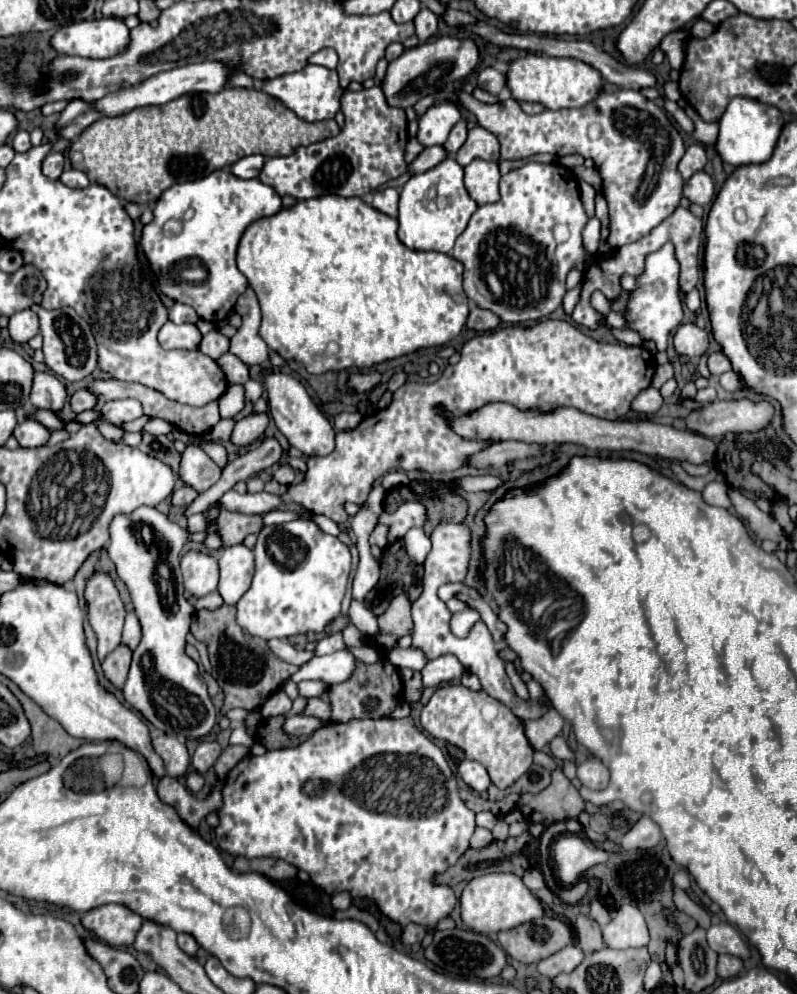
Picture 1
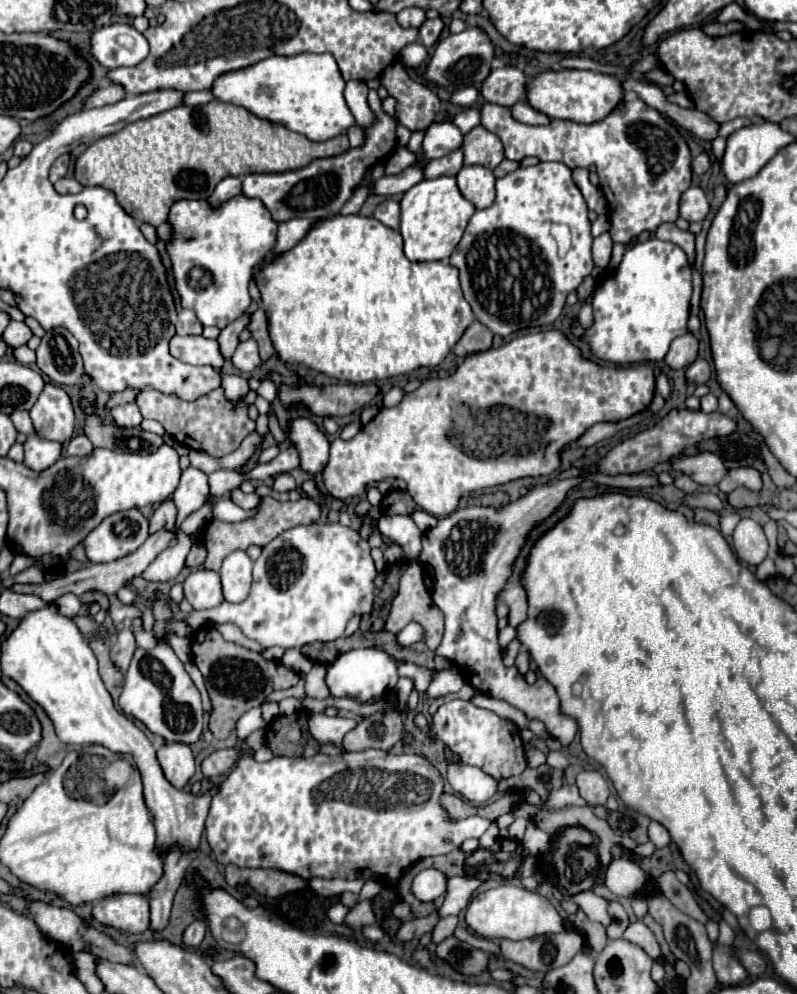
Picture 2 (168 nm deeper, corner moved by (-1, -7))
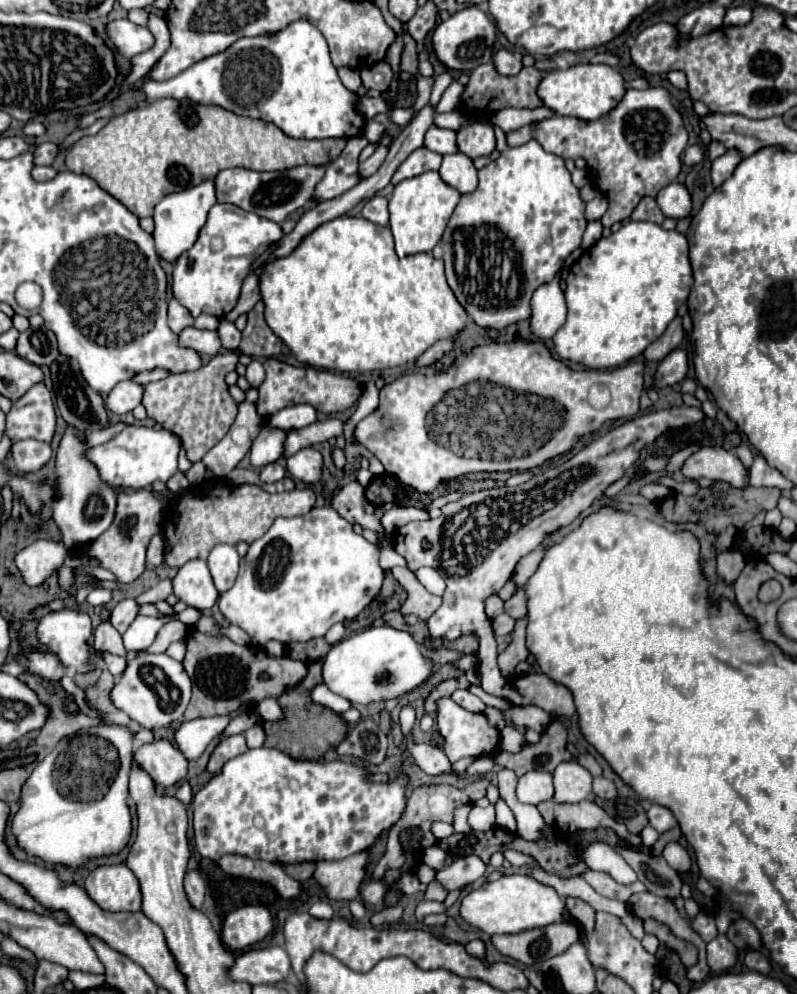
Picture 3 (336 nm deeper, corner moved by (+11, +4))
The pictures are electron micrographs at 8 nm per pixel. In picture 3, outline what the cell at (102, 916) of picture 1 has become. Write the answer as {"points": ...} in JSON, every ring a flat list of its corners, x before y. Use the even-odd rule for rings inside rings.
{"points":[[103,864,89,872,85,892,103,908,113,912,141,910,141,890,135,874,121,864]]}

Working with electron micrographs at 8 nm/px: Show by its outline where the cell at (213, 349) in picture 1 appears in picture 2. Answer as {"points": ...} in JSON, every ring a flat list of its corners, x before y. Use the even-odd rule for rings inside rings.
{"points":[[247,315,239,317,237,321,229,323,225,329,221,329,217,341,219,341,219,351,221,351,225,361,231,359,231,355,233,355,237,343,239,343,239,333,245,329,245,325,247,325]]}

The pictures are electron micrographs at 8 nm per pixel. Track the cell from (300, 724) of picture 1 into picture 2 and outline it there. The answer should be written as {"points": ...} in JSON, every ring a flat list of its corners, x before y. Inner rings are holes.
{"points":[[319,713,309,719,307,727,315,741,319,741,323,745,341,745,345,733,355,727,355,719,329,717,325,713]]}

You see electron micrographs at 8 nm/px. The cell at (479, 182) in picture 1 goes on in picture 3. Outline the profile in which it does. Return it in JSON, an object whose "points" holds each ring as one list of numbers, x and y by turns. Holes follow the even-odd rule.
{"points":[[463,152,443,156,439,174,441,174,443,182,453,186,461,194,469,194,477,188,477,170,475,170,471,158,465,156]]}

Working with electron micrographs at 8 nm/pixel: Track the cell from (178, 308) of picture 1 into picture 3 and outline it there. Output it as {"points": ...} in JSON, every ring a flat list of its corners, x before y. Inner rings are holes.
{"points":[[175,298,169,300,169,328,173,332,181,332,183,328,193,326,193,316,189,314,189,310,185,306,181,306]]}

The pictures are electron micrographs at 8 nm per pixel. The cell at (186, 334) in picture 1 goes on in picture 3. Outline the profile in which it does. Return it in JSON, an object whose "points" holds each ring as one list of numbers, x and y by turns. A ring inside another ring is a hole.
{"points":[[185,328,179,334,179,342,181,342,181,346,189,346,195,352,207,354,207,356,215,356,221,350,221,340,219,340,217,332,211,332,211,330]]}

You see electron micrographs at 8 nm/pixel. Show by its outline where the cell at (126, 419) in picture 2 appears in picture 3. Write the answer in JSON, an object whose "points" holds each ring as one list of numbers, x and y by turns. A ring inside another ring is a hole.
{"points":[[125,380,125,382,119,382,107,396,105,404,111,412,115,414,125,414,125,412,131,412,135,406,141,404,141,398,143,398,143,384,137,384,133,380]]}

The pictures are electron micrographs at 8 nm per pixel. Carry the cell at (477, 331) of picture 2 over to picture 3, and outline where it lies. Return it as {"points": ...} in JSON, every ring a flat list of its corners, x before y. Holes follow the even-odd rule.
{"points":[[439,340,435,342,425,354,421,354,415,362,415,368,423,368,423,366,429,366,429,364,435,364,441,356,445,356,449,350,453,348,453,340]]}

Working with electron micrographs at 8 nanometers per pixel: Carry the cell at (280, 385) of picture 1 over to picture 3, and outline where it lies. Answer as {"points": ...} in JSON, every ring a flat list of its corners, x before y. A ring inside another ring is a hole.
{"points":[[305,448,287,458,287,470,293,478,319,486,323,476,323,456,315,448]]}

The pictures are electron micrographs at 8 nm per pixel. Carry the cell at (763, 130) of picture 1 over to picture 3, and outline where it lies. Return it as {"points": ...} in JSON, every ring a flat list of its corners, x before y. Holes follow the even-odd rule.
{"points":[[727,150,721,158,717,158,713,162,713,168,711,168,711,184,713,186,721,186,733,174,733,170,737,168,739,162,741,162,741,156,737,154,737,150]]}

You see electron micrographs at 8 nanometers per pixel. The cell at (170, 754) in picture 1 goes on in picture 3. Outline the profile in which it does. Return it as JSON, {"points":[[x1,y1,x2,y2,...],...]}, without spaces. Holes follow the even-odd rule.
{"points":[[155,740,135,750,133,762,149,774,157,790,165,790,185,780,187,760,169,740]]}

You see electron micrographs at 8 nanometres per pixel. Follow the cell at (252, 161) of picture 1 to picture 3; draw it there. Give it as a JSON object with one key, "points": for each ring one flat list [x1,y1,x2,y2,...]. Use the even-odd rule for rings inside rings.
{"points":[[201,182,199,186,193,186,189,190,177,192,177,194,169,194,165,196,157,206,155,206,155,213,153,220,155,222,155,230,153,238,155,241,155,250,159,254,159,258,167,260,167,262,175,262,183,252,187,252,195,240,197,234,201,230,201,226,205,224,207,212,209,208,215,204,215,194,213,194,213,182]]}

